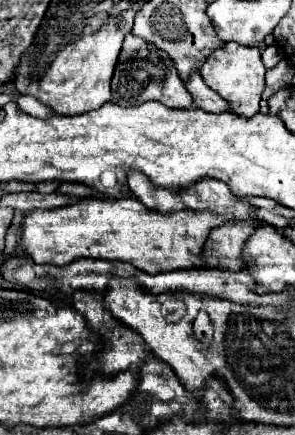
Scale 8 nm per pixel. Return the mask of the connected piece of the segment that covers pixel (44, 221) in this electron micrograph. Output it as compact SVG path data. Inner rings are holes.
M82 199L80 203L52 209L30 211L24 217L22 249L36 263L68 265L70 261L92 257L106 261L132 263L140 271L166 273L172 269L202 269L204 267L204 243L212 229L236 221L232 217L220 217L208 211L172 211L152 213L144 209L140 201L128 199Z

